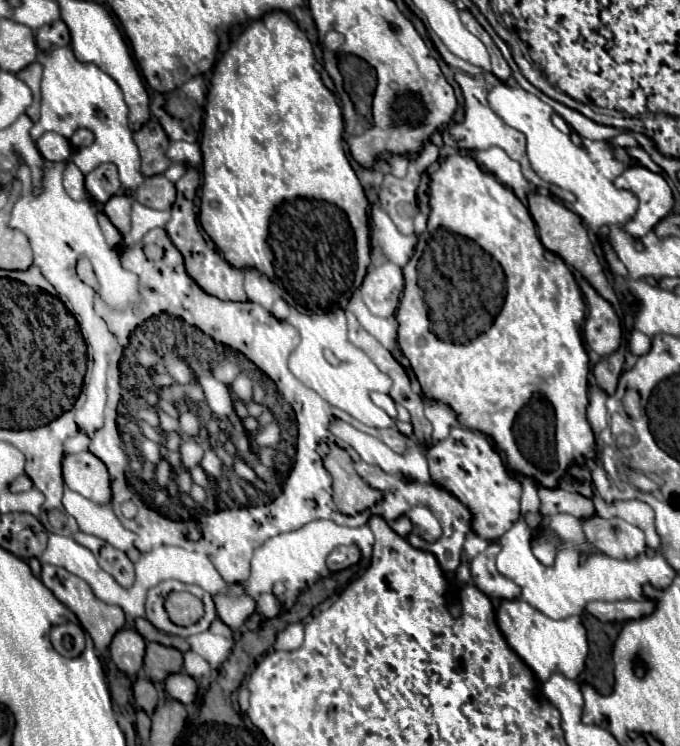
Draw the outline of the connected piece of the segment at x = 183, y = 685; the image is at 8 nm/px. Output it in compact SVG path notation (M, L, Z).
M185 672L171 674L171 676L167 678L165 688L167 688L167 692L169 692L171 698L179 700L179 702L185 704L185 706L189 706L189 704L195 702L197 684L195 684L195 680L193 680L189 674L185 674Z

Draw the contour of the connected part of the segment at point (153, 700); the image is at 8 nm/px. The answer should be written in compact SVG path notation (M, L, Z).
M139 674L137 682L133 684L133 692L135 692L137 704L139 704L147 714L153 714L153 710L155 710L155 706L157 706L157 690L155 690L155 686L153 686L147 678L143 678L143 676Z

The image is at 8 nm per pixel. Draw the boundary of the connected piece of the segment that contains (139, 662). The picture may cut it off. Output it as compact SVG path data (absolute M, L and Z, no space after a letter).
M133 628L117 632L109 650L111 650L111 660L123 674L135 676L141 672L145 656L145 640L141 638L139 632L135 632Z

